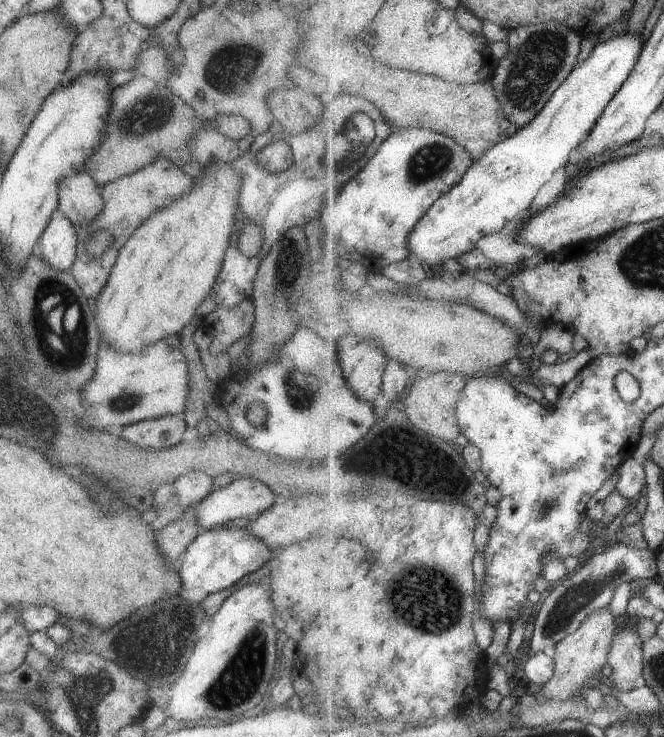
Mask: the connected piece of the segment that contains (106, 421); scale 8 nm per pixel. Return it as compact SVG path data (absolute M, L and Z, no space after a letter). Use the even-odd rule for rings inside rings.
M172 335L148 345L140 353L123 353L104 341L99 341L97 365L95 366L94 384L86 384L81 390L84 417L81 423L87 429L104 429L111 426L126 426L144 419L163 416L182 415L187 407L189 395L189 366L181 349L181 336Z

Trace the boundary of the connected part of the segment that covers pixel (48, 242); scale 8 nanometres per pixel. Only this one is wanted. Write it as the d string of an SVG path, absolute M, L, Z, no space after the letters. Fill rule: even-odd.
M58 208L52 213L36 249L50 266L67 271L76 260L79 239L75 224Z

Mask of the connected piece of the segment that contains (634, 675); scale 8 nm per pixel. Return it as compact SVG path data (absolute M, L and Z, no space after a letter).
M632 620L622 630L618 630L610 653L610 664L613 669L612 677L620 691L630 692L638 686L638 678L645 676L644 640L637 631L635 621Z

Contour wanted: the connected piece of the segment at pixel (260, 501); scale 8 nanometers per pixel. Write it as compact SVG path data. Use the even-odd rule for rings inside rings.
M242 477L222 487L221 490L212 491L192 507L195 508L195 517L198 519L199 525L203 526L203 530L208 530L216 526L216 524L218 526L228 526L229 522L236 520L236 518L256 516L256 514L260 514L268 507L271 507L274 500L276 500L276 494L268 488L266 483L258 479Z

